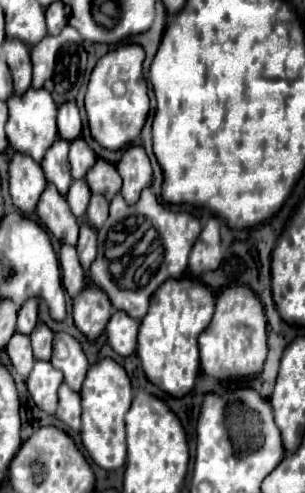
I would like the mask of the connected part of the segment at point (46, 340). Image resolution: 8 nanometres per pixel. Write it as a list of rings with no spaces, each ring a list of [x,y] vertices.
[[[38,322],[34,332],[30,334],[32,338],[32,348],[34,348],[34,356],[38,360],[50,360],[50,350],[52,350],[52,330],[44,324]]]

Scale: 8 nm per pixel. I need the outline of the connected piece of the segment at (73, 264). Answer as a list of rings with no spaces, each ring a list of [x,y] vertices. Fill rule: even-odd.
[[[74,246],[60,248],[60,268],[62,268],[62,282],[66,292],[70,296],[76,296],[86,284],[86,274],[78,262],[78,254]]]

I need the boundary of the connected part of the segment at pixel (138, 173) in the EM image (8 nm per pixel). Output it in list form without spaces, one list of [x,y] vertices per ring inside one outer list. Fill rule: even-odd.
[[[130,146],[120,162],[116,164],[118,174],[122,176],[124,184],[122,184],[122,196],[128,204],[134,204],[142,192],[142,188],[146,188],[146,184],[152,178],[152,168],[150,168],[150,160],[144,152],[142,146]]]

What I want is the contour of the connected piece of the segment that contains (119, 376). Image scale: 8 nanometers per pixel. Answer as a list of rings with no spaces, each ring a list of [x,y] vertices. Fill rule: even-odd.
[[[102,358],[88,368],[80,390],[82,396],[82,444],[90,458],[104,470],[116,470],[126,462],[124,416],[132,402],[132,386],[126,370],[112,358]]]

